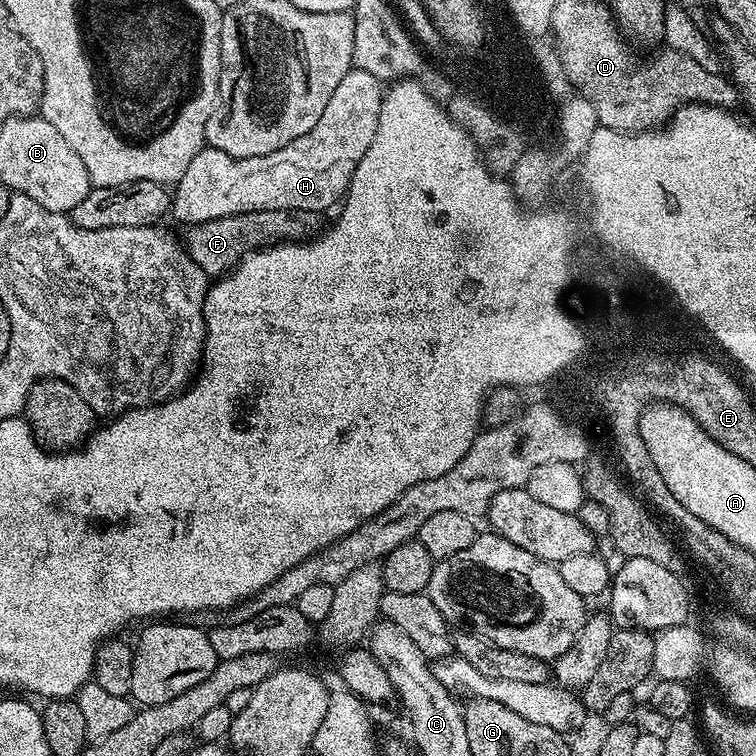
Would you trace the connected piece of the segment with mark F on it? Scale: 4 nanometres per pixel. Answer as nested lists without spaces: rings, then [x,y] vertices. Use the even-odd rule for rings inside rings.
[[[254,210],[248,213],[236,213],[233,216],[219,217],[217,220],[202,221],[200,224],[193,224],[187,229],[188,233],[182,236],[184,251],[209,278],[219,278],[232,271],[245,256],[259,252],[261,248],[271,248],[278,244],[289,242],[307,242],[321,231],[321,213],[310,210]]]

